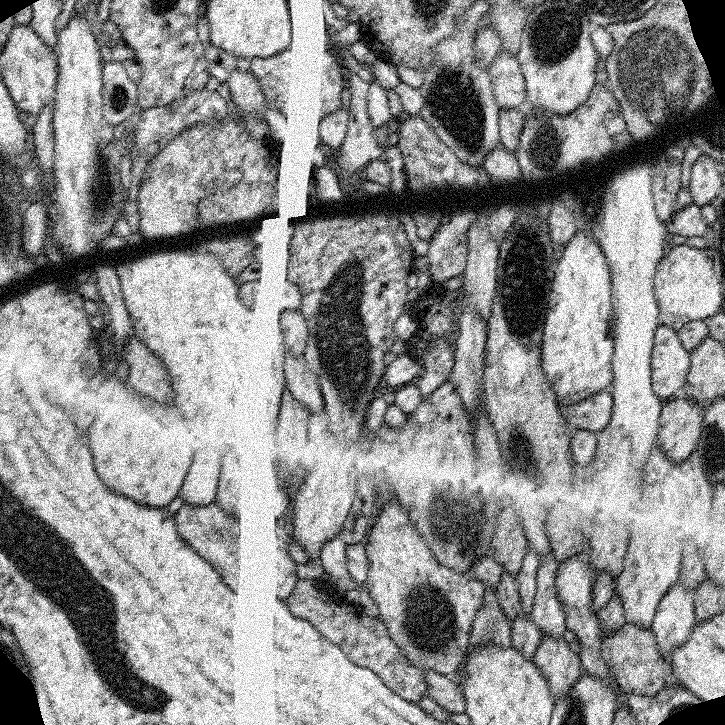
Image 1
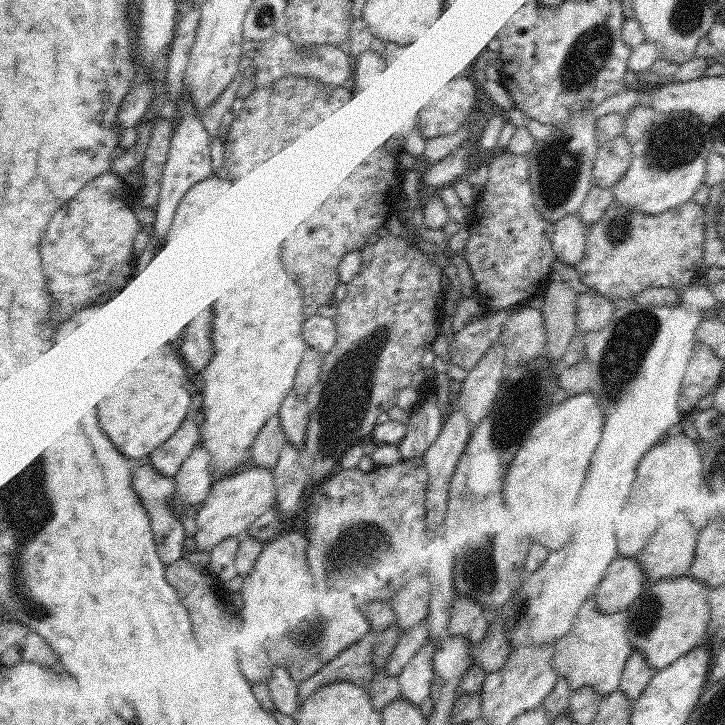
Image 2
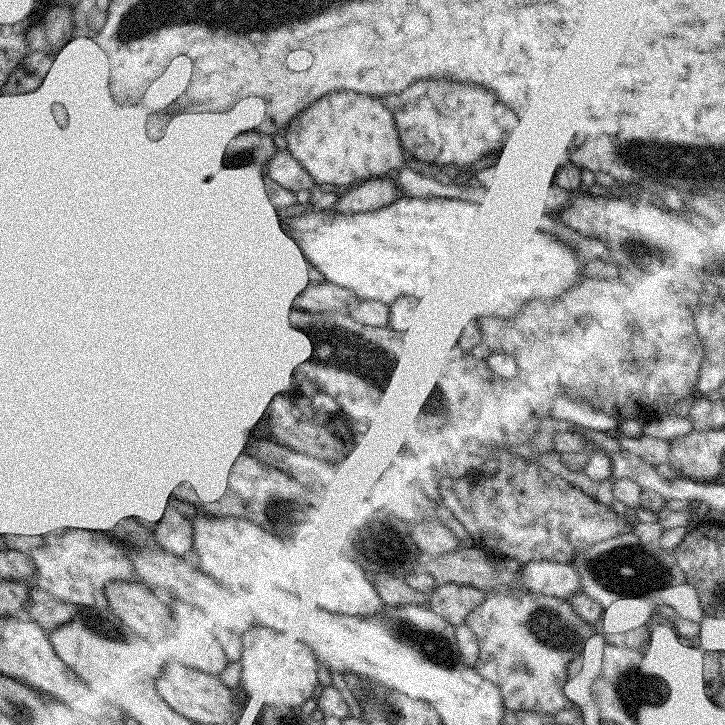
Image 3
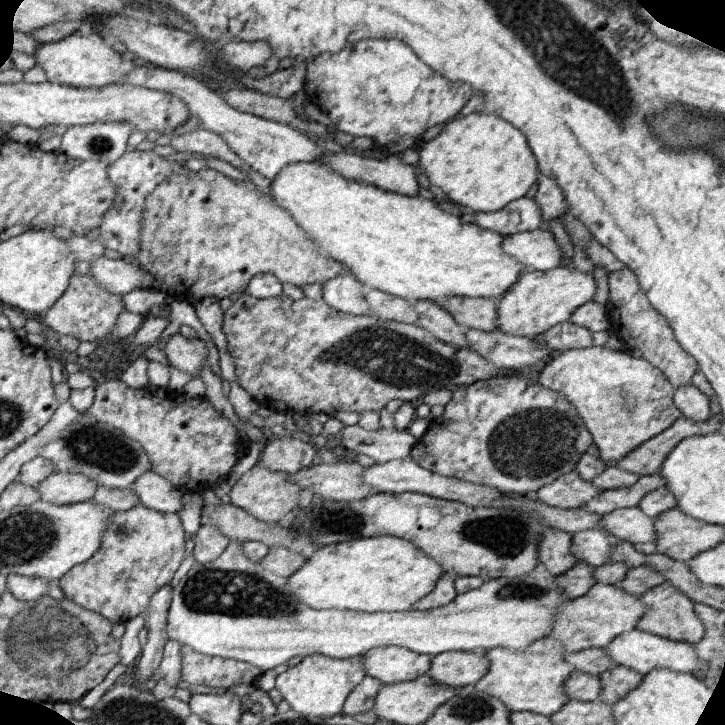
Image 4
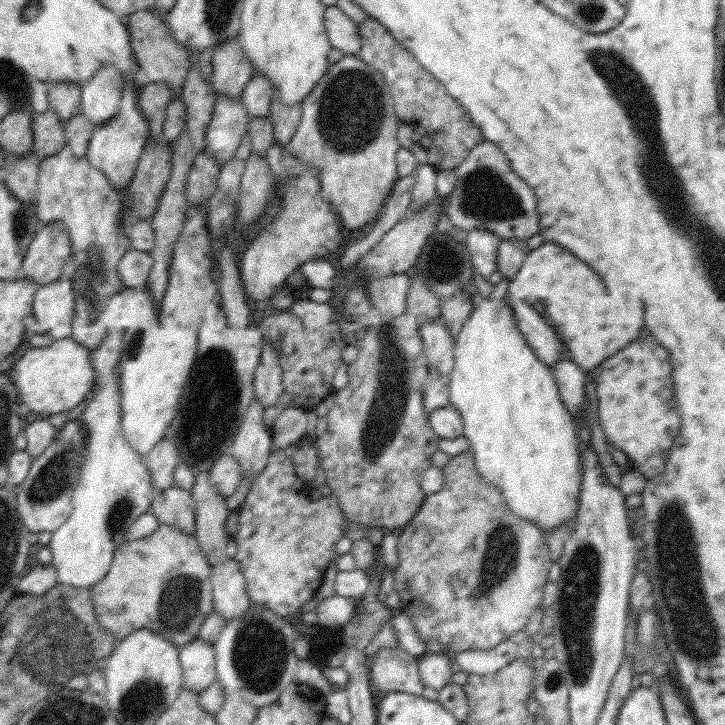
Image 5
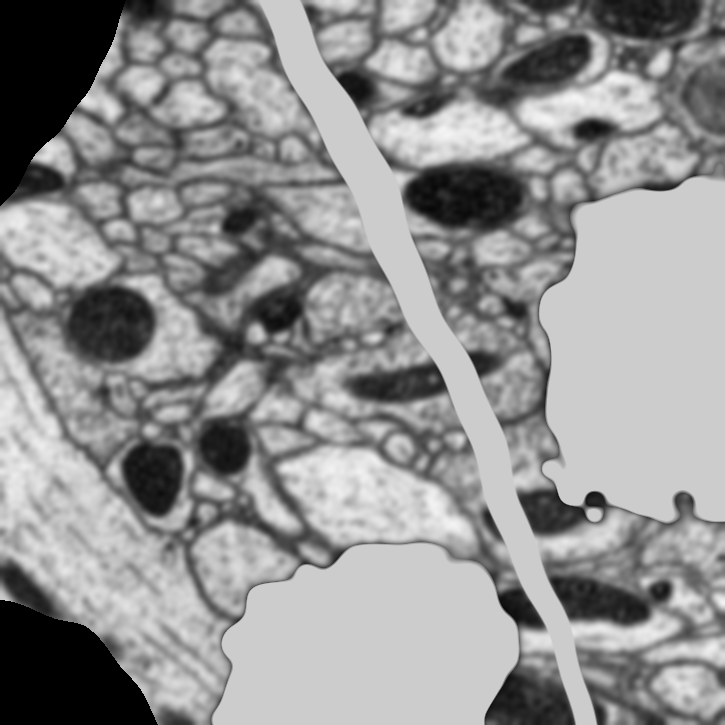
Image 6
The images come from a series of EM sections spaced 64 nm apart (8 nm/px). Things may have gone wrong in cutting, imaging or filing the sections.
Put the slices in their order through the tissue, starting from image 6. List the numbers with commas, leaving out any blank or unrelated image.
6, 5, 3, 1, 2, 4

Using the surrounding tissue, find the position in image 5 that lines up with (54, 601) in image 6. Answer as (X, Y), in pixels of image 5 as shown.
(631, 118)

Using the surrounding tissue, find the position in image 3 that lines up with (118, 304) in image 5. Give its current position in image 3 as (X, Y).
(216, 562)

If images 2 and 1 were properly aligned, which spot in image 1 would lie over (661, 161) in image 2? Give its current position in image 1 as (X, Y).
(550, 66)

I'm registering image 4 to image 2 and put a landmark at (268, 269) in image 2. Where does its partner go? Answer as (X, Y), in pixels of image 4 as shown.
(298, 207)

